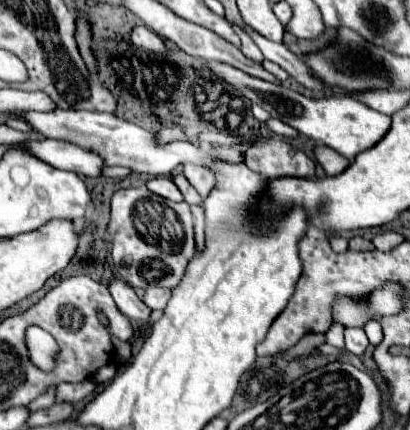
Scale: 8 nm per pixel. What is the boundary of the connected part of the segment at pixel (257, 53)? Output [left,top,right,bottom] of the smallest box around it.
[233,25,264,63]

